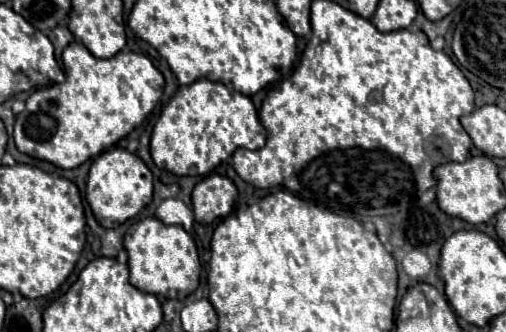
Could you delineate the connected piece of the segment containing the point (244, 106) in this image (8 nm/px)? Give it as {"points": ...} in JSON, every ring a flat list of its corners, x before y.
{"points":[[197,79,191,85,183,85,165,105,151,133,151,157,159,169,195,177,215,171,237,147,261,149,265,141,267,131,251,97,229,91,223,83]]}

